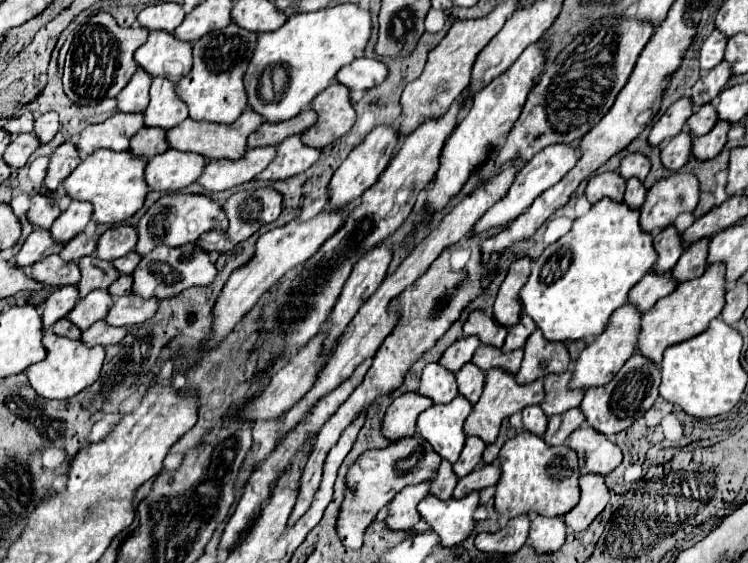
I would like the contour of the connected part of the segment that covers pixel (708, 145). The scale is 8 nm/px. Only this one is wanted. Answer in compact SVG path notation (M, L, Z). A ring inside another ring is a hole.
M718 121L718 125L710 133L706 133L704 137L694 137L692 139L692 157L700 159L700 161L716 157L726 143L728 129L730 129L730 125L726 121Z

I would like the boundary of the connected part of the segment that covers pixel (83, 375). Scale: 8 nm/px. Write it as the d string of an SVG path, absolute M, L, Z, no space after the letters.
M52 331L44 333L42 345L46 349L44 361L30 365L26 369L28 383L40 397L44 397L44 399L70 399L72 395L90 387L98 379L102 363L104 363L104 347L88 349L88 347L80 345L80 341L56 337Z

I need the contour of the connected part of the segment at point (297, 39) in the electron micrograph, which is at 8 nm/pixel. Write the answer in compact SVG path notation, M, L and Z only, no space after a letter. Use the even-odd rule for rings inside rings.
M344 3L336 7L318 9L306 15L304 13L292 15L280 29L272 33L260 33L252 59L248 63L248 71L244 73L248 107L256 111L266 123L280 123L296 117L296 113L306 109L312 103L312 99L334 81L338 69L354 61L354 55L366 47L370 31L372 31L370 13L354 3ZM276 65L286 67L288 85L280 101L264 103L256 93L258 83L264 69Z

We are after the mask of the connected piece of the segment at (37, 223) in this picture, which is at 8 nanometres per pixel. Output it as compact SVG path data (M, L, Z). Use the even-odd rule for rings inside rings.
M34 195L30 199L30 209L28 209L26 217L32 227L50 229L58 215L60 215L60 209L56 203L52 203L50 195Z

